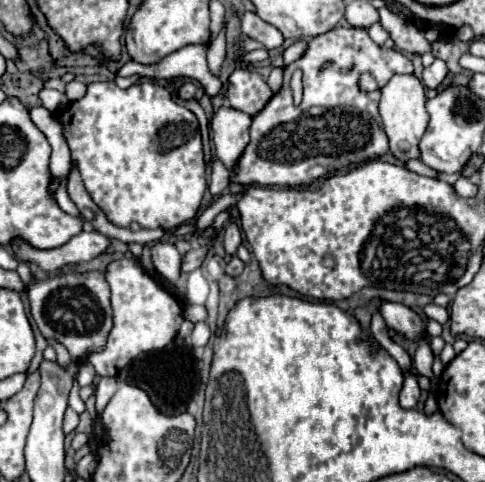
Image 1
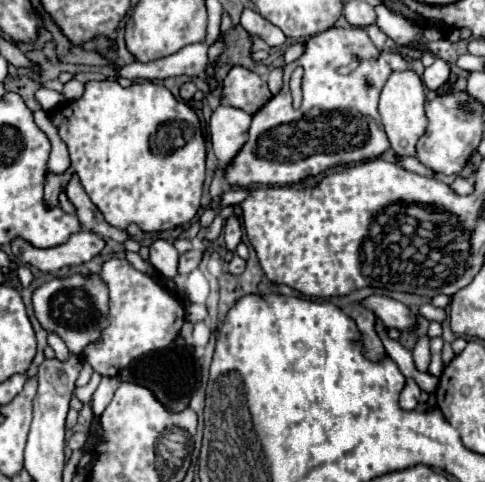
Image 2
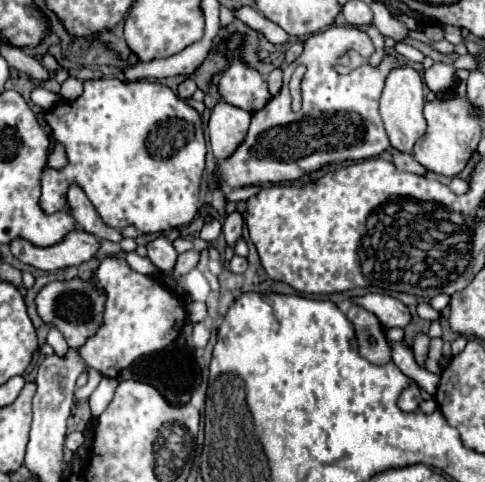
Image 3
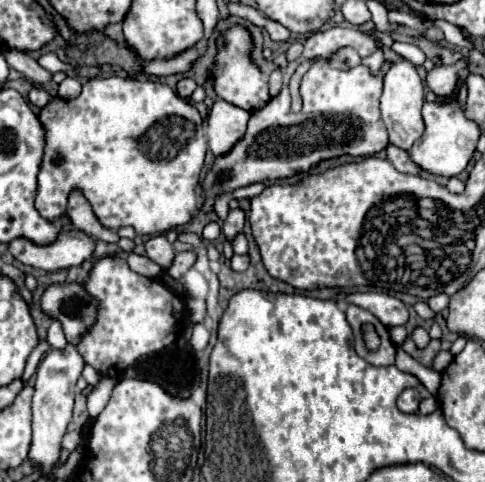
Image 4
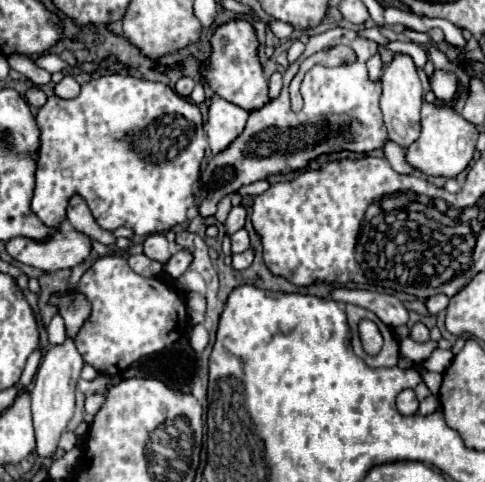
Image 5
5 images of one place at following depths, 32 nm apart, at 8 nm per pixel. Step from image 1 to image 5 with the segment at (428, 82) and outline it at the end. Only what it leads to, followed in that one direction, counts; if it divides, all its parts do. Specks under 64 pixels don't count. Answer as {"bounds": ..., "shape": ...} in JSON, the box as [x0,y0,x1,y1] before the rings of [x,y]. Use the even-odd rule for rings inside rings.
{"bounds":[430,72,458,104],"shape":[[[434,72],[430,84],[432,84],[432,92],[436,94],[438,100],[442,100],[446,104],[454,102],[458,86],[456,86],[456,78],[450,72]]]}

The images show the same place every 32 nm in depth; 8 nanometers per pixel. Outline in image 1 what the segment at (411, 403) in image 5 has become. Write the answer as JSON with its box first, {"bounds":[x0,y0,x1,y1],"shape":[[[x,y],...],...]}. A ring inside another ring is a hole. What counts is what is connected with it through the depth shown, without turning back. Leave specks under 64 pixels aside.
{"bounds":[400,374,420,408],"shape":[[[408,374],[404,378],[404,388],[400,392],[400,406],[402,408],[416,408],[418,404],[418,398],[420,398],[420,388],[418,388],[418,382],[412,374]]]}

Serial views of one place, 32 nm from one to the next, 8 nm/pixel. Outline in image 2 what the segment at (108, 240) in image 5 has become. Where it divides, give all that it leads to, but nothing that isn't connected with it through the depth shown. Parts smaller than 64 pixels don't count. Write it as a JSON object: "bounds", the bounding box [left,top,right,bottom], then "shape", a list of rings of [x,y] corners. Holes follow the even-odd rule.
{"bounds":[66,178,128,242],"shape":[[[76,178],[70,180],[66,194],[68,194],[68,200],[76,208],[76,218],[80,220],[82,228],[88,228],[90,232],[102,236],[104,240],[110,238],[110,240],[116,240],[116,242],[124,242],[128,238],[128,234],[124,230],[118,230],[118,228],[106,224],[106,220],[100,216],[98,208],[90,202],[88,194],[84,192],[84,188],[80,186],[80,182]]]}

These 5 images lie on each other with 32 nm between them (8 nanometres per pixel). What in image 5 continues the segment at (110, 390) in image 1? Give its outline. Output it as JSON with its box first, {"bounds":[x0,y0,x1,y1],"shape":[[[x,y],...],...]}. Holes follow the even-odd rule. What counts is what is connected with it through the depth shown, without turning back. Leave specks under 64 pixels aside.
{"bounds":[84,394,104,420],"shape":[[[94,394],[94,396],[86,398],[86,404],[84,404],[84,408],[86,408],[86,420],[90,420],[98,412],[102,400],[104,400],[104,394]]]}

